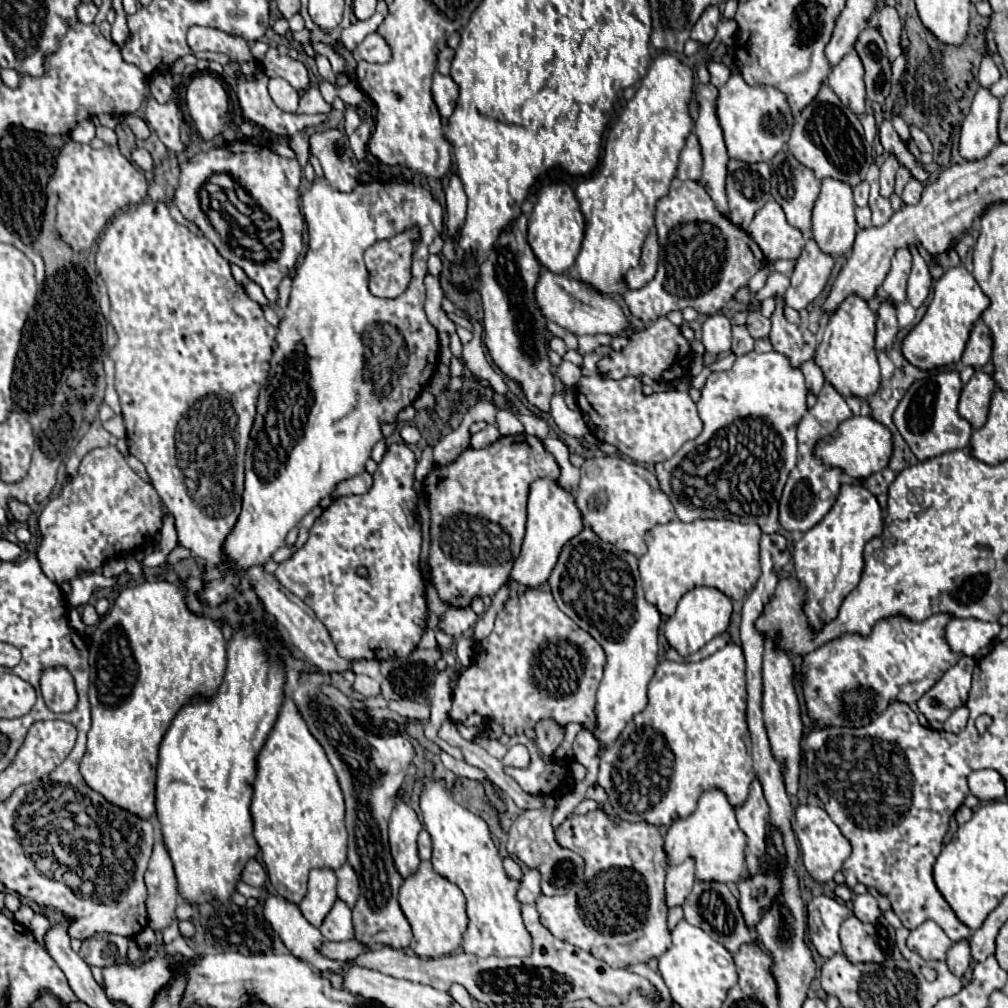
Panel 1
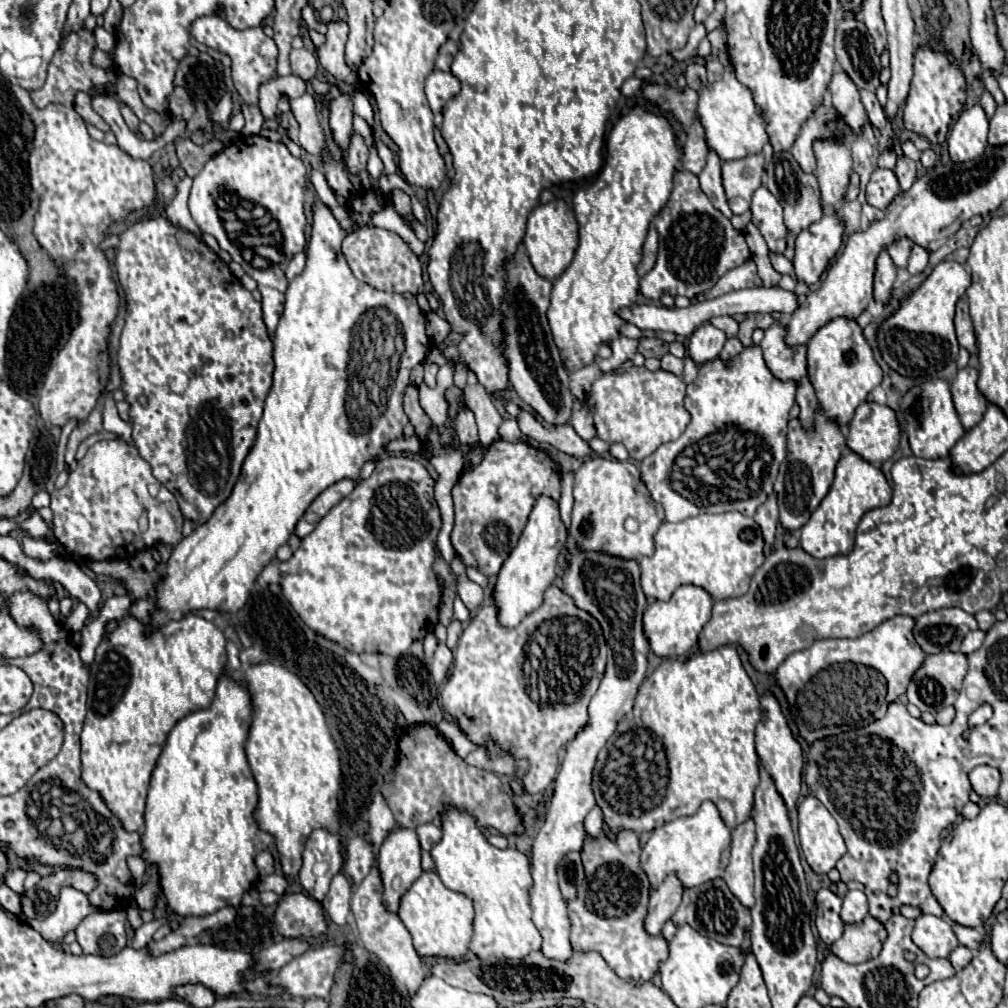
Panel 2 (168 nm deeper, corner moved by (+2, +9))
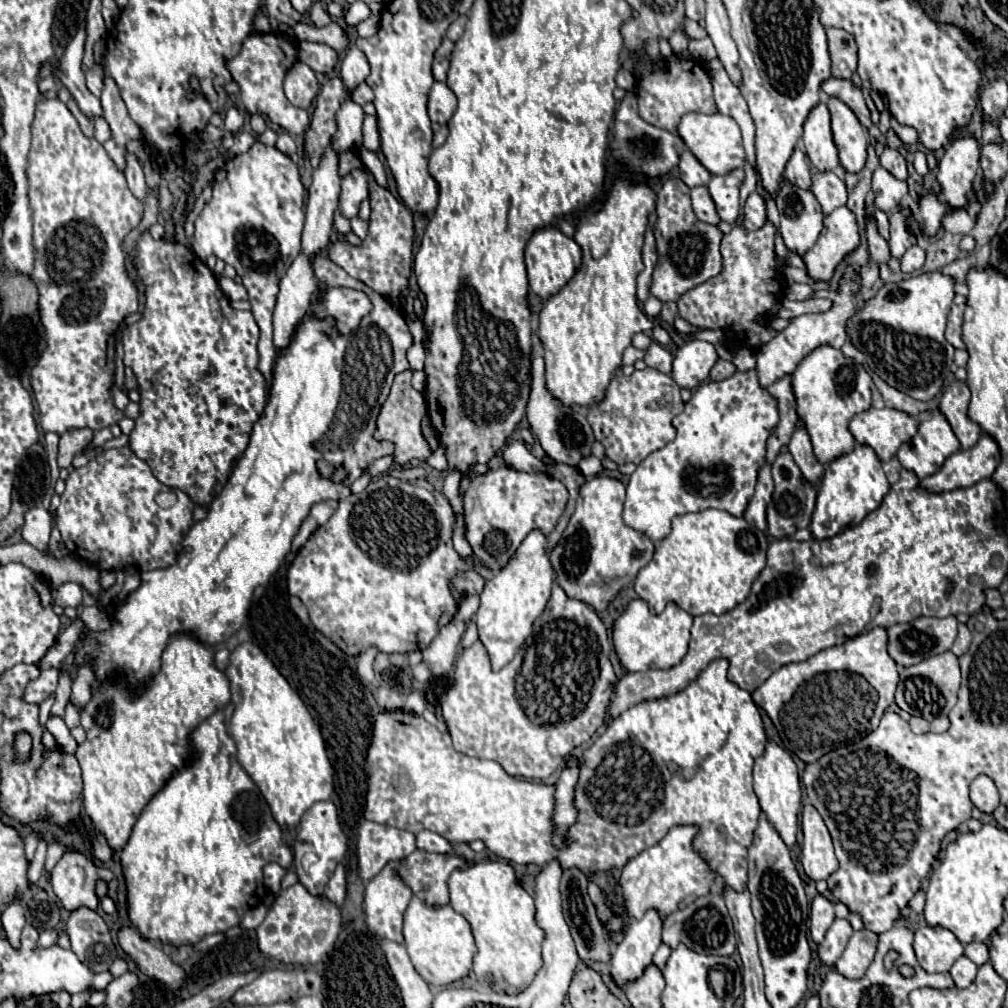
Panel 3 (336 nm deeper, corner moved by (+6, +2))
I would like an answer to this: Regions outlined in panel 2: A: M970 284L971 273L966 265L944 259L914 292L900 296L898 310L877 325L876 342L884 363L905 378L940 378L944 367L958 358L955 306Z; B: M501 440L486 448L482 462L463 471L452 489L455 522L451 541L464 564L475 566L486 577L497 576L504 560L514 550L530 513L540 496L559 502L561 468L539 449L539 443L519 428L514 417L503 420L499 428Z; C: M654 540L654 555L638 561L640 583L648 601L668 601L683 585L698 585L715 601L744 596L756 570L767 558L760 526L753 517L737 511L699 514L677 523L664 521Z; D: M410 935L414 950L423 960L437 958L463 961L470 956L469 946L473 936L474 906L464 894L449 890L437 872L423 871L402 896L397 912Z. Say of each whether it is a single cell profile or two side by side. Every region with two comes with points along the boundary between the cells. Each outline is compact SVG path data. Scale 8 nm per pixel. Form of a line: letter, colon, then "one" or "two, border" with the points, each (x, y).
A: one
B: two, border (501, 439), (513, 442), (524, 441), (534, 447), (538, 447)
C: one
D: one

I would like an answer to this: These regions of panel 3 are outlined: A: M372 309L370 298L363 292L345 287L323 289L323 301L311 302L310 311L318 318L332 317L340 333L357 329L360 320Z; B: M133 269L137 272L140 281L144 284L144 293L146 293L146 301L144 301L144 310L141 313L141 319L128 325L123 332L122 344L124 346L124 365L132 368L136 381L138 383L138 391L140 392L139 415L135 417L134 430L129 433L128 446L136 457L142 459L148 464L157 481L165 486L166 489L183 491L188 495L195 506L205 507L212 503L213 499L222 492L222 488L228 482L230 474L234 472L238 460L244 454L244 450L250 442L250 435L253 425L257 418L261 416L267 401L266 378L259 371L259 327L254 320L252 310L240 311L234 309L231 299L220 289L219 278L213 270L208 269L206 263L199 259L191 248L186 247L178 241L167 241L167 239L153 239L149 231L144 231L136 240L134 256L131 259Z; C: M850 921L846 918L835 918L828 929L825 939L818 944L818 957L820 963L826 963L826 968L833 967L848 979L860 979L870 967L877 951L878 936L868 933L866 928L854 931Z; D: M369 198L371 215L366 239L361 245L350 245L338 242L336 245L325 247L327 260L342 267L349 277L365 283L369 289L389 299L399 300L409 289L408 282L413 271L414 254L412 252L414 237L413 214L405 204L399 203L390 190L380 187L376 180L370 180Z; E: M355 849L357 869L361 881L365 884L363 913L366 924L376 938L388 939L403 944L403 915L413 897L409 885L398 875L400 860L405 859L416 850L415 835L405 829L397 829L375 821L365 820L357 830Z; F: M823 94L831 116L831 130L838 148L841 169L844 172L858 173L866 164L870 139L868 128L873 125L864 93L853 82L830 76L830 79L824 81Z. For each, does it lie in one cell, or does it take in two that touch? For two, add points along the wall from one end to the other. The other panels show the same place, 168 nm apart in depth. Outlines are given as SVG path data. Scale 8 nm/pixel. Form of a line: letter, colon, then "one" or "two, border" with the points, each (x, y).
A: one
B: one
C: two, border (853, 930), (844, 948), (833, 966)
D: one
E: two, border (399, 861), (390, 860), (365, 884)
F: two, border (825, 97), (830, 94), (837, 96), (853, 112), (856, 119), (867, 128)

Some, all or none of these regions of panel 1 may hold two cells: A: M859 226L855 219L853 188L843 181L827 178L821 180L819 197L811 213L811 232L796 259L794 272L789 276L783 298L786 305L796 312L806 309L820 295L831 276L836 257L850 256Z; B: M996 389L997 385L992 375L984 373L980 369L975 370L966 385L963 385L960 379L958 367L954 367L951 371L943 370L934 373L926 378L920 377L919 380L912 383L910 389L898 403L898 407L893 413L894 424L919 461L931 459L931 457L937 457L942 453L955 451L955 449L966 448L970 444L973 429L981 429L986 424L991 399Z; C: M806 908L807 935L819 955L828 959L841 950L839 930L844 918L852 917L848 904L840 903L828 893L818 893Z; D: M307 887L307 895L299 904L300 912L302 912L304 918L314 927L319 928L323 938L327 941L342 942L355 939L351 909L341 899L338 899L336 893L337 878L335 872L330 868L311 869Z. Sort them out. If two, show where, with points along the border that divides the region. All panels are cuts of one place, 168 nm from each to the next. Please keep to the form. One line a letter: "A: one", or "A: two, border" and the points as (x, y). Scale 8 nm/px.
A: two, border (809, 235), (817, 246), (833, 259)
B: two, border (963, 385), (959, 394), (957, 410), (973, 428)
C: one
D: two, border (338, 899), (330, 907), (319, 927)

